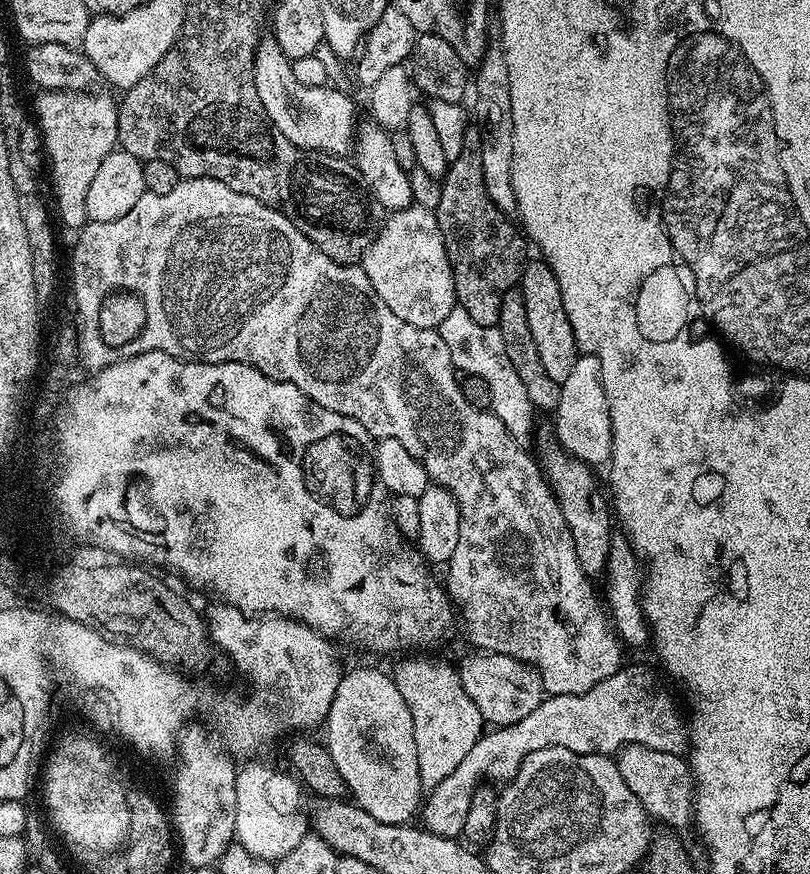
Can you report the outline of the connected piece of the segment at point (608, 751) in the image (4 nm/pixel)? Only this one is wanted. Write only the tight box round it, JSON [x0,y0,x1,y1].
[422,663,690,837]

